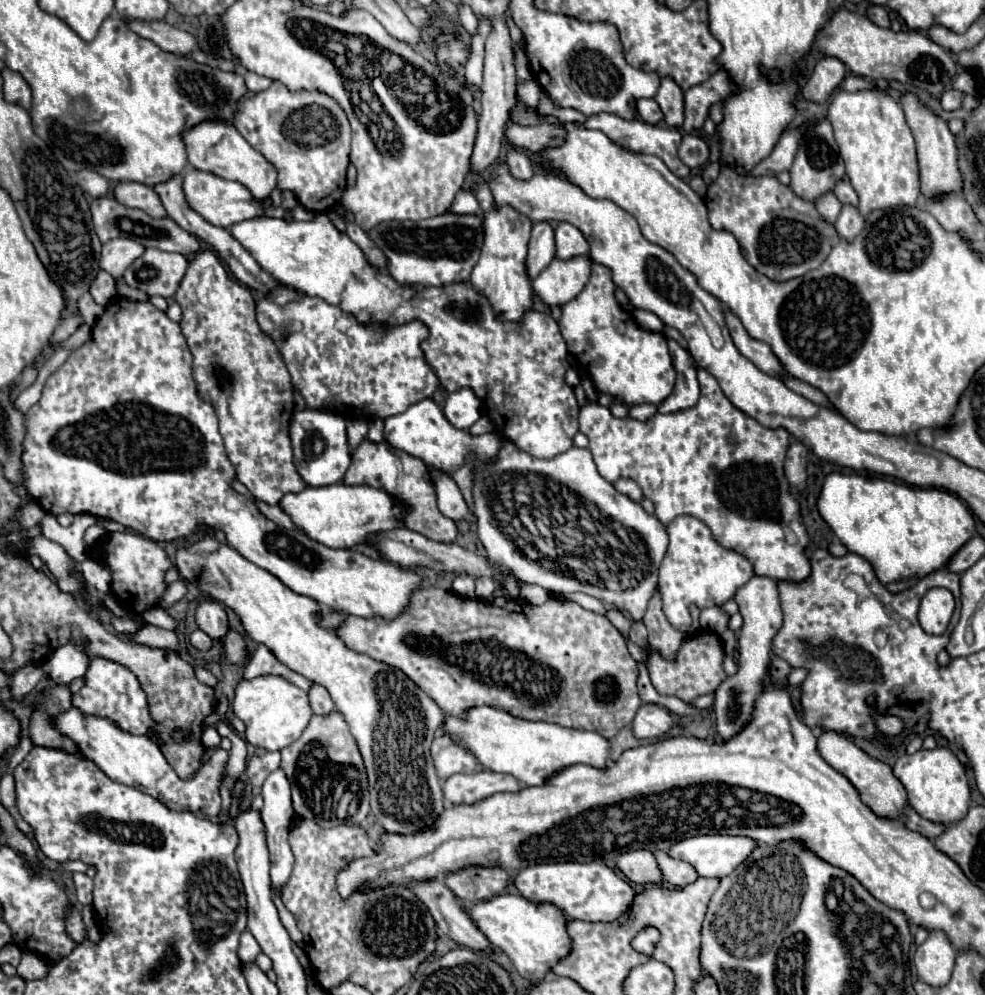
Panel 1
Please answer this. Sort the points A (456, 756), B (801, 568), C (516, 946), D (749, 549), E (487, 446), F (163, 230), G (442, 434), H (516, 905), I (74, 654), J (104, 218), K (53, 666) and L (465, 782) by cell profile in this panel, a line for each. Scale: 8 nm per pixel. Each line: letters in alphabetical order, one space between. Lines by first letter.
A
B D
C H
E G
F J
I K
L

